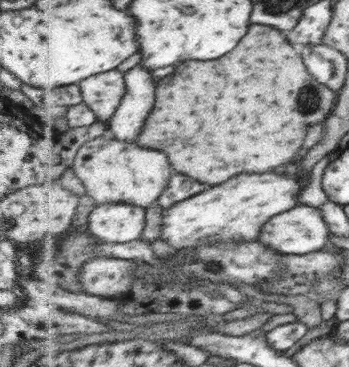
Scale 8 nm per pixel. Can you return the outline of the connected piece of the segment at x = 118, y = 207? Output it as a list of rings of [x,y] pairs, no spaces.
[[[128,203],[96,206],[89,218],[92,232],[106,243],[138,240],[146,228],[146,210]]]

